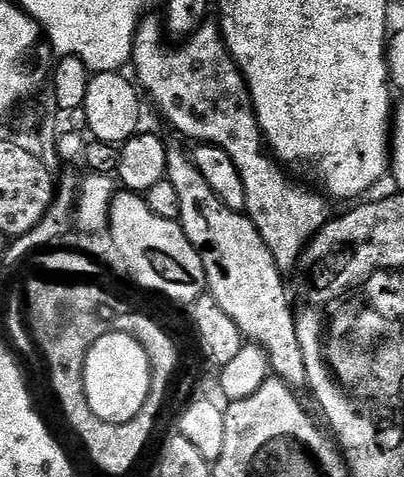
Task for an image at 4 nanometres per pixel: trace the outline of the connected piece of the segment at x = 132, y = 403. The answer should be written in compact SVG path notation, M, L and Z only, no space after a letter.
M109 331L101 335L97 343L93 343L85 363L85 395L89 395L89 407L93 407L93 415L97 415L97 419L109 423L129 423L129 419L133 419L145 407L149 399L150 387L150 359L145 347L138 342L138 339L127 334Z

